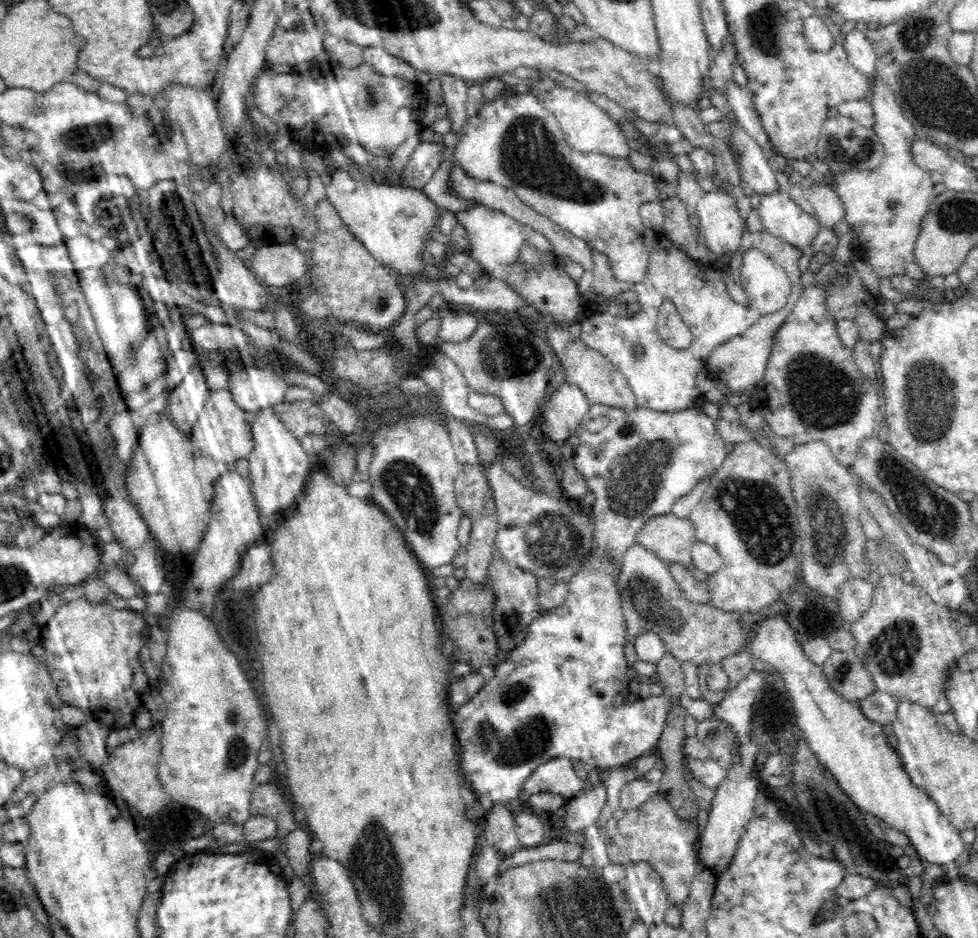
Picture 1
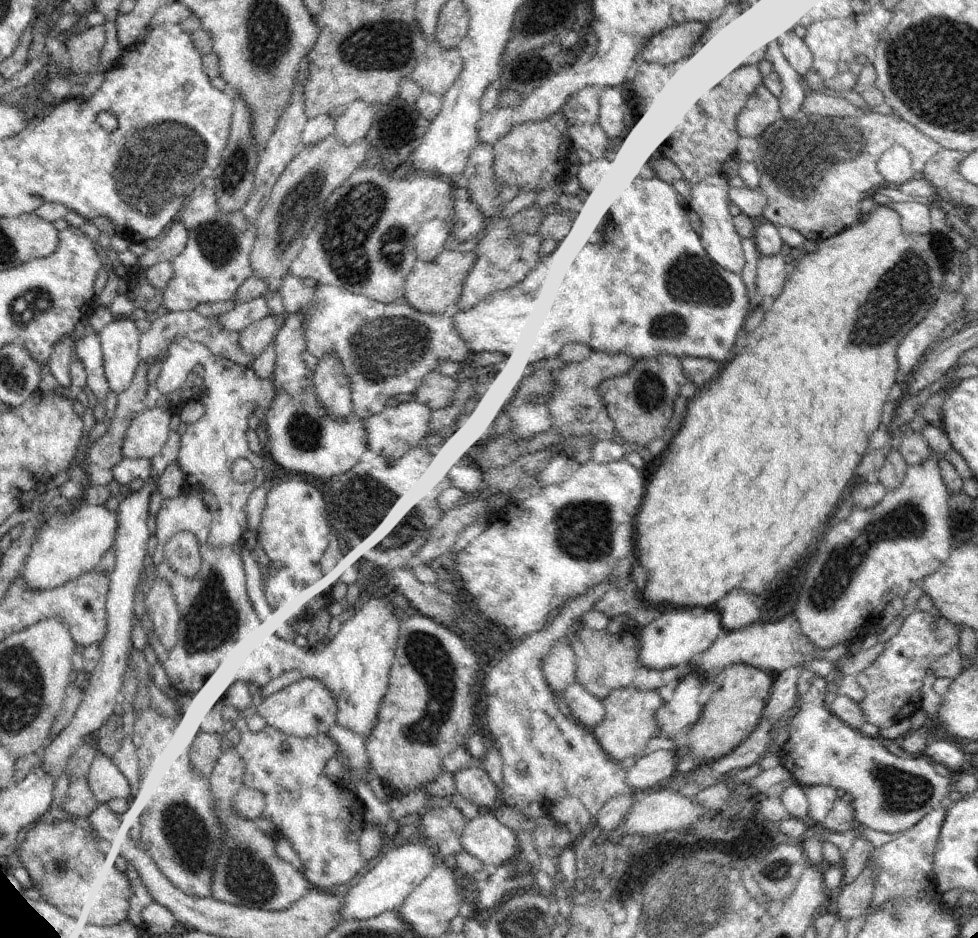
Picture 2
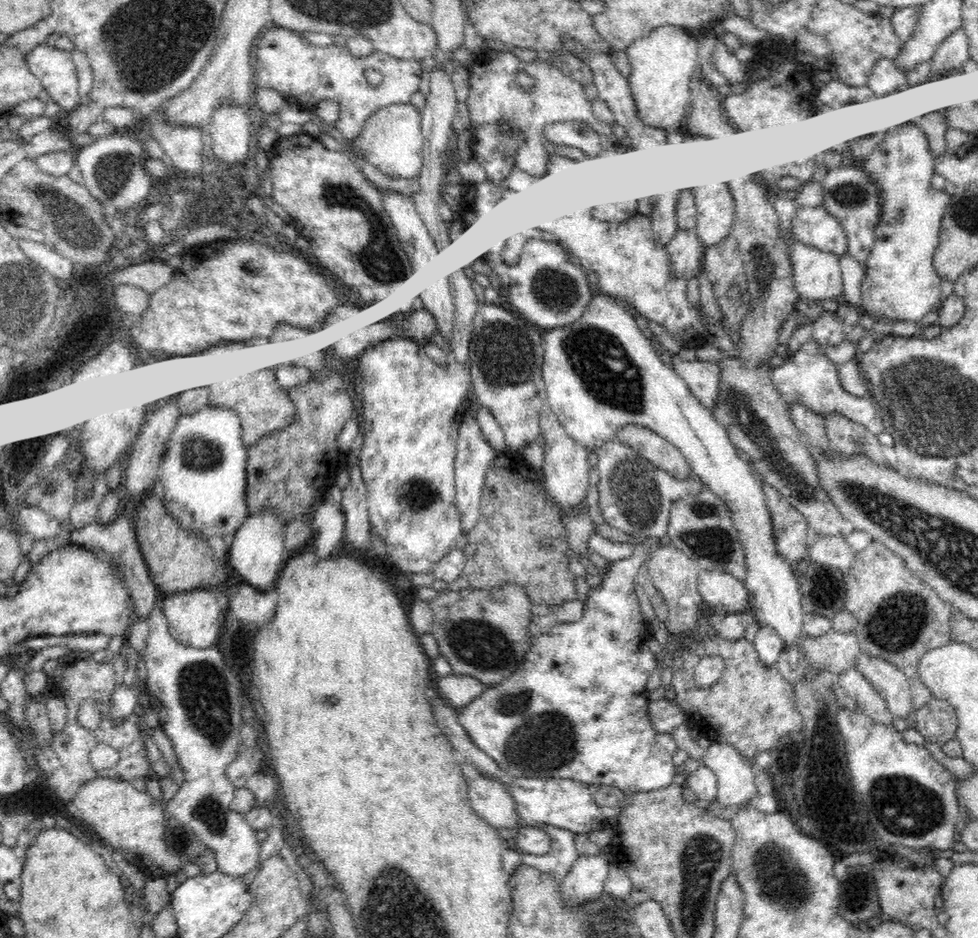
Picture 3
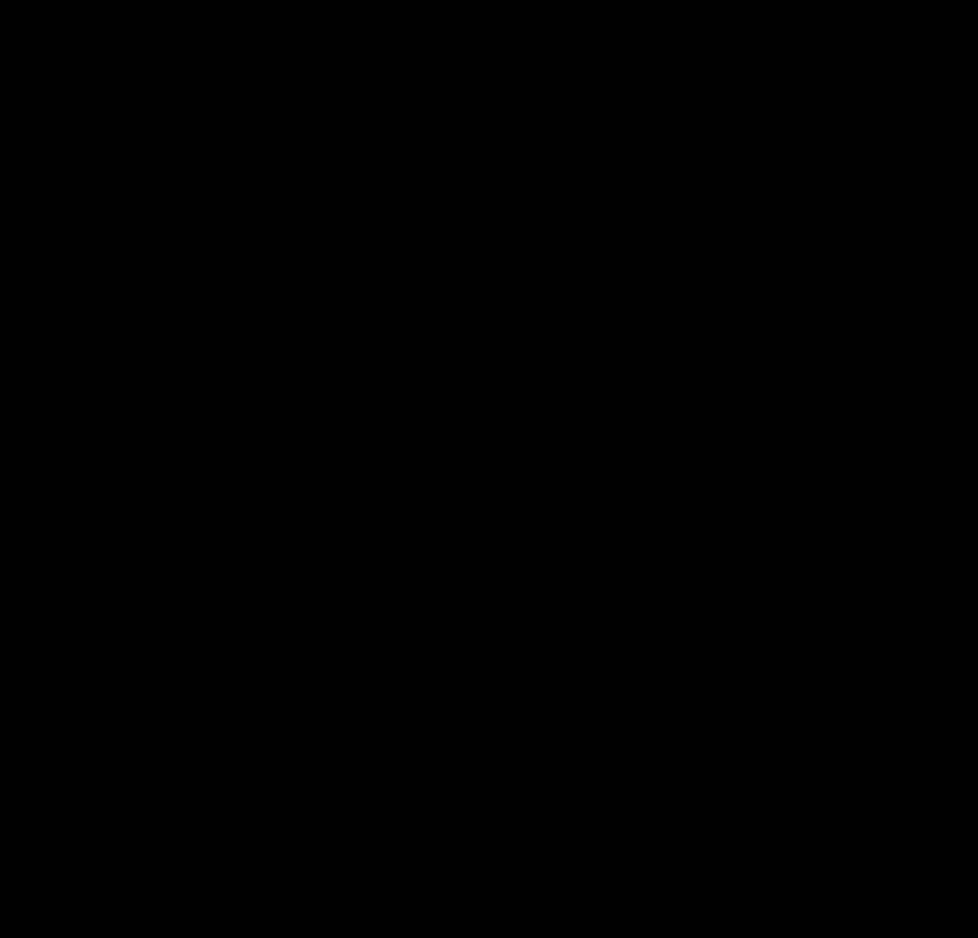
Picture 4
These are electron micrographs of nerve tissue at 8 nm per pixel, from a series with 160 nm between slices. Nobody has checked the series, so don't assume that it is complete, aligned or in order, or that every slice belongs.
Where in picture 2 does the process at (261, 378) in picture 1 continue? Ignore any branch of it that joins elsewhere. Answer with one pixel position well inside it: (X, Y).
(589, 710)

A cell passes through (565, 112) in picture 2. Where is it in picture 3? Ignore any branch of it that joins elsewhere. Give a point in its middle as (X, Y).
(736, 787)

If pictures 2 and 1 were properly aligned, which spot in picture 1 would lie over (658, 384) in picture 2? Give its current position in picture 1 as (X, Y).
(475, 633)

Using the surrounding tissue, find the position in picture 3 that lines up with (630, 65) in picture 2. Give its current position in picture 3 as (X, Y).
(738, 836)

